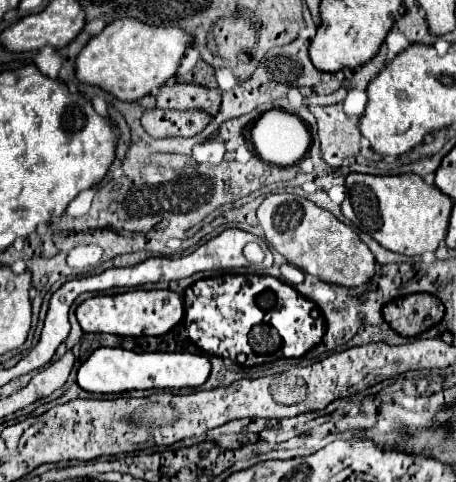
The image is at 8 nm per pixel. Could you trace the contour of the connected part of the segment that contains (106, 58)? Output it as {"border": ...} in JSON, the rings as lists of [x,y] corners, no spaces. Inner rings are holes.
{"border":[[[121,18],[107,24],[93,36],[75,58],[75,76],[79,82],[99,86],[117,100],[135,102],[177,74],[185,48],[191,46],[191,36],[173,26],[147,26],[133,18]]]}

